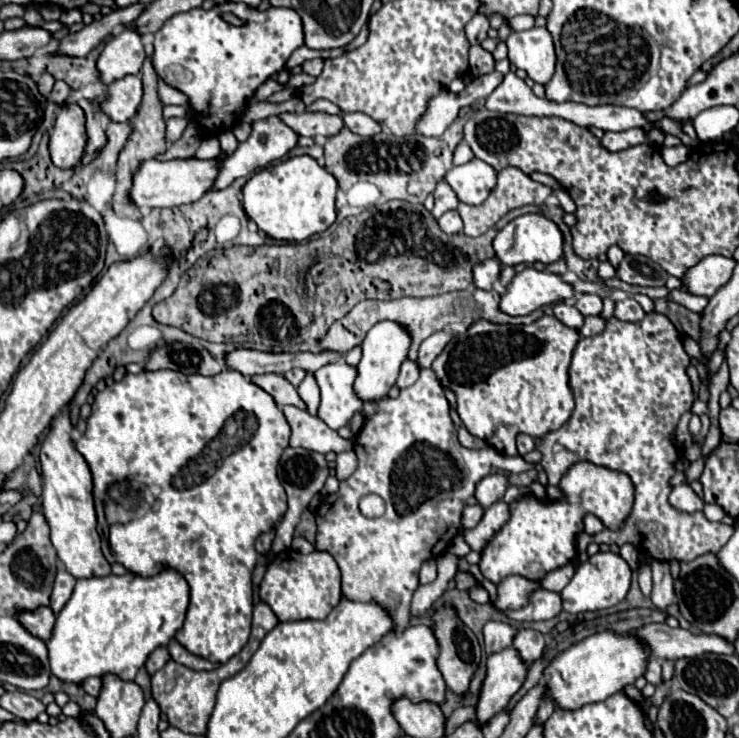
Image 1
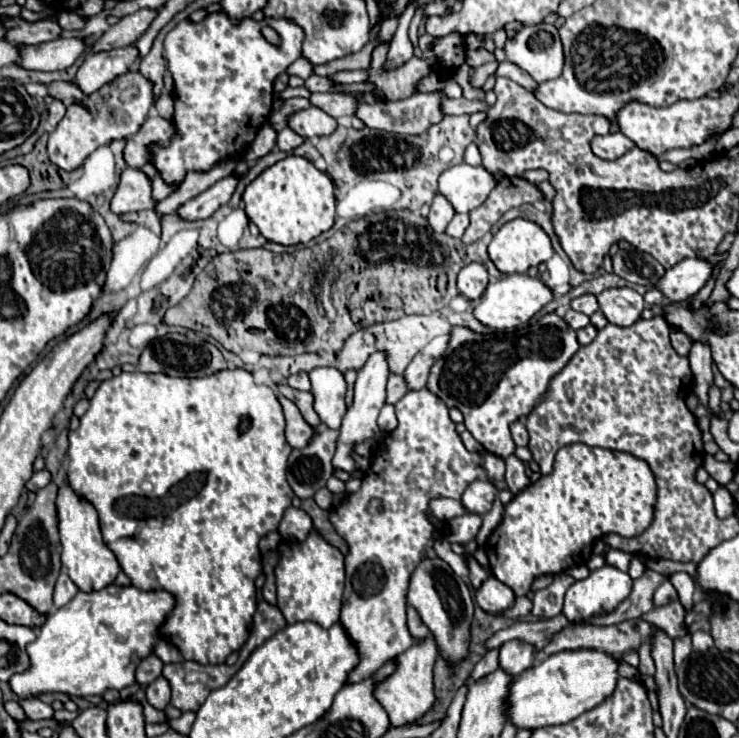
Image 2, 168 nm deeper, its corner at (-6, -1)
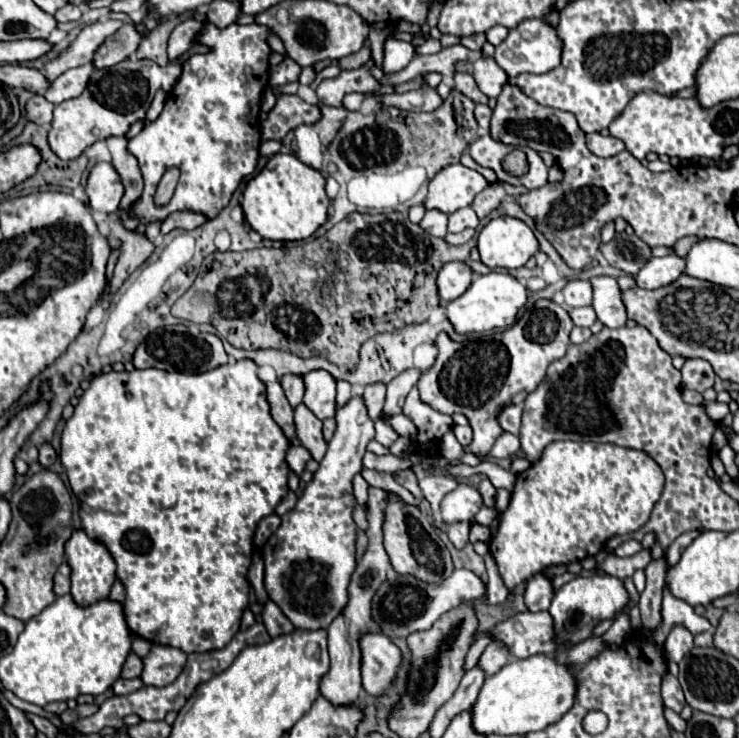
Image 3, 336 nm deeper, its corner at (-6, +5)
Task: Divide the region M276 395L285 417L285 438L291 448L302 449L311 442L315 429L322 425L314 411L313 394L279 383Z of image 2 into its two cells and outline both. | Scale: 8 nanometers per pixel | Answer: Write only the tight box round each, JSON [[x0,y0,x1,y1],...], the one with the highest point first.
[[278,382,322,429],[276,393,315,449]]

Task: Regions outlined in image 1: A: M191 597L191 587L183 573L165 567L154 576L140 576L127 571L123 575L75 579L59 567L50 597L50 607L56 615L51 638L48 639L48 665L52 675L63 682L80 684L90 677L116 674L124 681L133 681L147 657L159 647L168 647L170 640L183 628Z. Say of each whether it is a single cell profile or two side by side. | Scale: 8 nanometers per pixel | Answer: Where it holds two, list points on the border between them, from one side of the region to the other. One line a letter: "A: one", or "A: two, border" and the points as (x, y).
A: two, border (76, 579), (70, 597), (55, 614)

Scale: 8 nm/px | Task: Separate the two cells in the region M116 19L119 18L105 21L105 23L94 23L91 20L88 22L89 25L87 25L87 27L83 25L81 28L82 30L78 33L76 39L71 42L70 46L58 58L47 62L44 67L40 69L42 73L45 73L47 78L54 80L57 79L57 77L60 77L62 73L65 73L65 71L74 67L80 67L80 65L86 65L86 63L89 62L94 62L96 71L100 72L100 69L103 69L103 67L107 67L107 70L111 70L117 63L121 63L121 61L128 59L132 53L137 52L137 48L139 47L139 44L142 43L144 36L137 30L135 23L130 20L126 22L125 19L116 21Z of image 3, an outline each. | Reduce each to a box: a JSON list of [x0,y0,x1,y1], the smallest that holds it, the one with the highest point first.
[[40,18,126,80],[93,20,144,71]]

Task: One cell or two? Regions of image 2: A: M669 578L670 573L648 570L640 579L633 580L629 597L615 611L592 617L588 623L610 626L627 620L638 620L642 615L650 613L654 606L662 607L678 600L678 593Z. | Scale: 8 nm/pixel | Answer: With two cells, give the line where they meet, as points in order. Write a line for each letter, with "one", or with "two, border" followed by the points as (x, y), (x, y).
A: two, border (668, 580), (666, 579), (654, 591), (652, 597), (654, 605)

